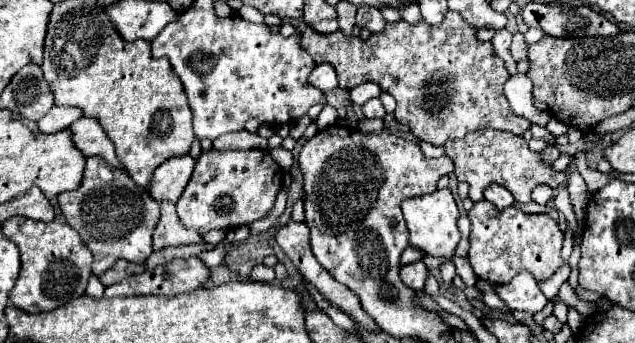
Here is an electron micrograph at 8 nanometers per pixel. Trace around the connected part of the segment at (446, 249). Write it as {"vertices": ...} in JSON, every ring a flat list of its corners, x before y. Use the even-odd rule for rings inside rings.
{"vertices":[[441,189,431,195,423,195,423,197,405,199,401,203,401,209,403,209,407,229,409,229,411,247,423,251,425,255,433,255,433,257,453,257,453,251,455,251,461,235,457,229,459,211,457,211,455,199,449,189]]}

